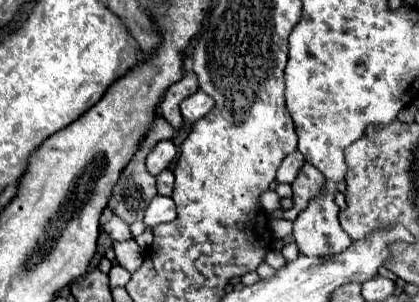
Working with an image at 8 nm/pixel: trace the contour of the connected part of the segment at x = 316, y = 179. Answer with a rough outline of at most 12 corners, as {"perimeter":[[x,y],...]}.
{"perimeter":[[304,161],[292,183],[294,207],[276,210],[270,220],[294,221],[312,197],[322,191],[324,175]]}

